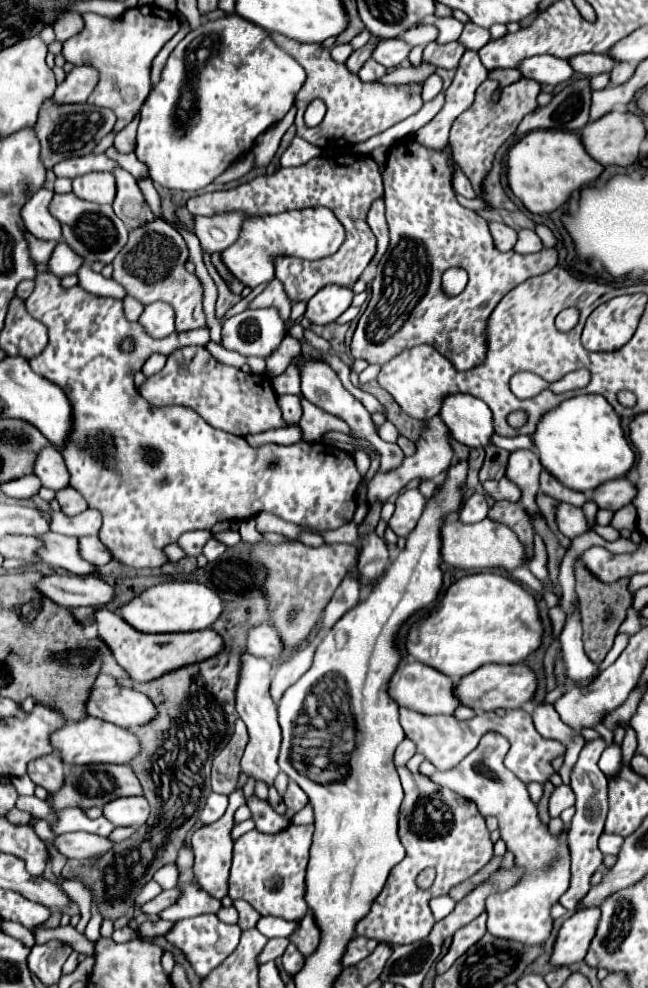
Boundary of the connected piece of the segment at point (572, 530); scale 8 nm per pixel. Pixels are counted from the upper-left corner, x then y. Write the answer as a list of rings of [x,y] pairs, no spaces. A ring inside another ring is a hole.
[[[560,504],[560,506],[558,506],[558,514],[556,514],[556,522],[558,522],[560,532],[562,532],[564,536],[568,536],[570,540],[576,538],[578,534],[584,534],[584,532],[588,530],[584,510],[578,508],[578,506]]]

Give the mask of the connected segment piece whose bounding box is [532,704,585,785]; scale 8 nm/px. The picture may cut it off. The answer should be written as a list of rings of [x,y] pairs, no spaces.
[[[540,704],[534,708],[532,712],[534,716],[534,726],[536,730],[544,736],[544,738],[552,738],[558,740],[562,744],[568,746],[568,754],[564,760],[564,766],[559,770],[562,781],[564,784],[570,784],[570,768],[576,763],[579,753],[582,750],[585,740],[580,738],[578,734],[574,734],[574,730],[570,730],[570,726],[566,726],[558,712],[554,710],[552,704]]]

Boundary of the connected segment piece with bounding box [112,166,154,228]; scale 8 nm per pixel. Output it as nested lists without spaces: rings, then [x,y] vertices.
[[[118,166],[114,170],[116,178],[116,198],[114,198],[114,212],[128,228],[138,228],[150,220],[154,220],[152,210],[142,198],[142,192],[136,186],[136,178]]]

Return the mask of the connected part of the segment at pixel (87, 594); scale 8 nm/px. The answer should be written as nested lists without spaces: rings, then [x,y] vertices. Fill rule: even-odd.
[[[44,576],[38,582],[38,590],[66,608],[78,606],[94,606],[102,608],[114,600],[116,590],[114,586],[106,584],[98,576]]]

